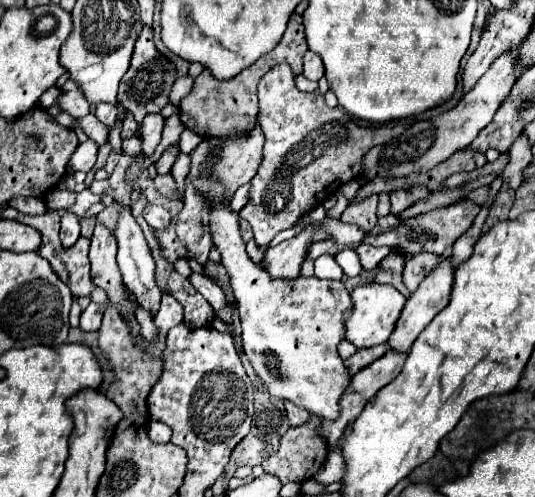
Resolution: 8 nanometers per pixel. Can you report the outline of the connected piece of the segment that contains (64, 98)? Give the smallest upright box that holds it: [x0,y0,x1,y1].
[56,81,90,117]

